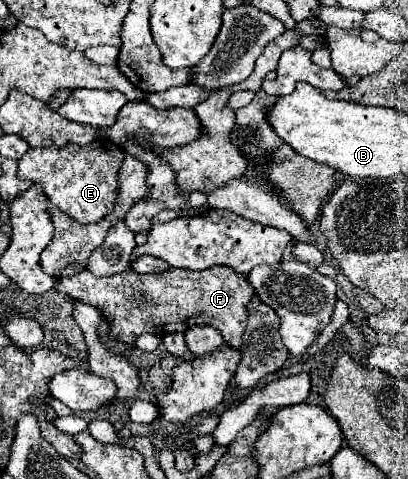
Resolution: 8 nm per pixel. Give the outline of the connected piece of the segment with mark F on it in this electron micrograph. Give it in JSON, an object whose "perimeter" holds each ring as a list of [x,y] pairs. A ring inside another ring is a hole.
{"perimeter":[[[211,267],[199,273],[187,269],[167,269],[155,275],[141,275],[129,269],[111,277],[95,277],[89,271],[81,271],[79,275],[59,279],[55,291],[97,307],[103,317],[109,319],[111,331],[129,345],[133,345],[141,333],[165,335],[185,331],[187,325],[189,329],[195,325],[211,325],[235,349],[239,349],[245,329],[245,307],[255,297],[247,275],[239,275],[229,267]]]}

